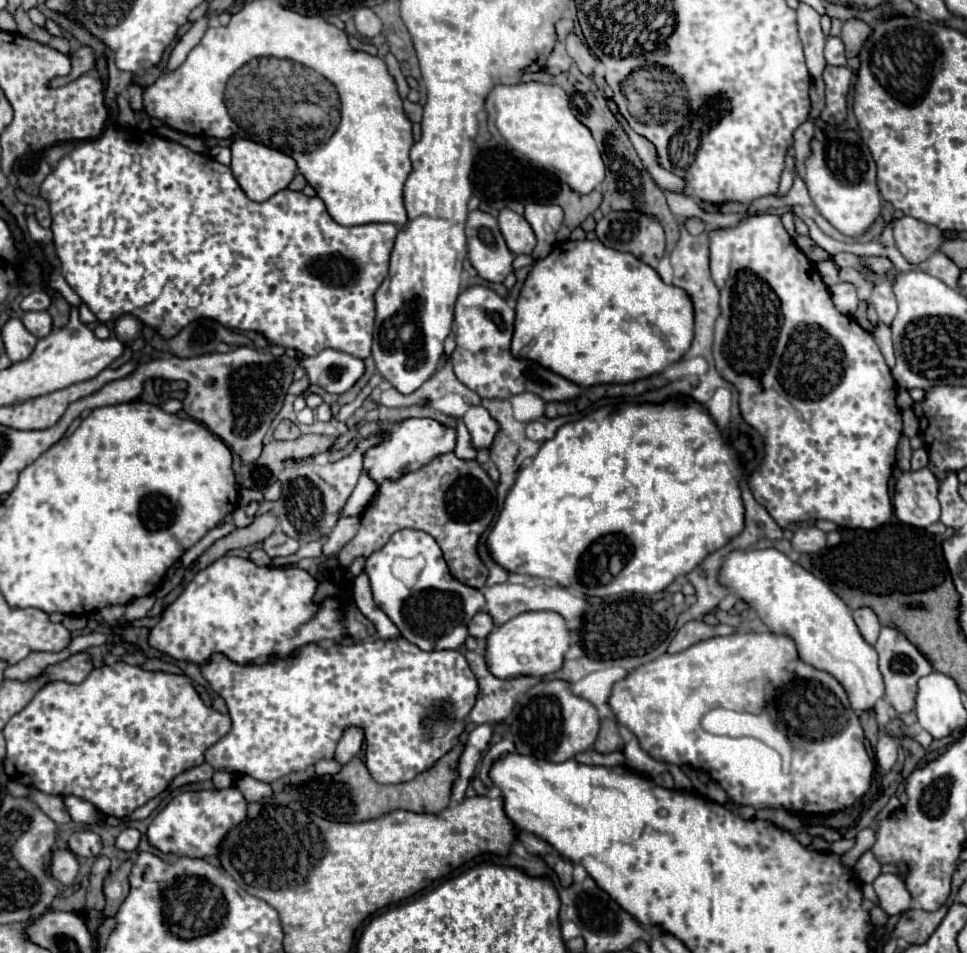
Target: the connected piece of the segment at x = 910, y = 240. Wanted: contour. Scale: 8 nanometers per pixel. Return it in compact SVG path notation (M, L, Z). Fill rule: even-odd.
M904 216L894 224L894 240L902 256L910 264L918 264L940 252L944 234L932 224L926 224L912 216Z

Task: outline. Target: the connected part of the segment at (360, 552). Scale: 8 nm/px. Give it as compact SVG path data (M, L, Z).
M454 452L442 454L420 470L392 482L386 480L378 488L370 506L362 512L358 534L338 552L338 560L348 566L358 556L368 558L372 552L380 550L394 532L414 528L436 538L454 578L480 590L486 586L488 568L478 556L478 540L496 514L494 496L496 484L478 462L458 460Z

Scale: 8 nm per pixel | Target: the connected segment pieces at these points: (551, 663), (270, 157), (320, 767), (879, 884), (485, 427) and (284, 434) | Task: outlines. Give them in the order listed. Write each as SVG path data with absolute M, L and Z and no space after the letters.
M524 612L518 618L494 628L486 636L486 666L496 678L518 676L546 676L556 672L564 662L564 652L570 646L570 632L566 622L556 612Z
M238 138L232 142L230 150L232 150L232 164L230 164L232 174L234 174L236 182L240 184L240 188L246 192L246 196L254 202L264 202L270 196L274 196L276 192L288 188L288 184L292 182L292 178L296 174L296 162L290 156L286 156L278 150L272 150L264 144Z
M322 760L322 762L316 764L316 774L318 776L324 776L324 774L334 776L338 770L340 770L340 766L338 766L336 760Z
M880 874L874 880L874 890L880 898L880 908L888 916L896 916L910 910L912 896L898 874Z
M470 406L470 410L464 414L464 424L472 436L472 448L476 450L480 448L490 450L494 438L500 432L500 424L482 406Z
M282 420L280 424L278 424L278 428L274 430L274 438L276 440L296 440L300 436L300 430L298 430L298 426L294 424L294 422L290 422L290 420Z

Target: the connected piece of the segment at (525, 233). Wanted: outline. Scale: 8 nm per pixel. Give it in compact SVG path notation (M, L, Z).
M502 208L498 214L498 226L506 240L506 246L512 254L530 254L536 246L534 232L524 216L512 212L510 208Z

